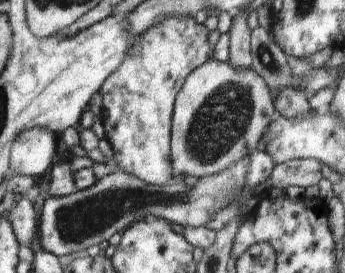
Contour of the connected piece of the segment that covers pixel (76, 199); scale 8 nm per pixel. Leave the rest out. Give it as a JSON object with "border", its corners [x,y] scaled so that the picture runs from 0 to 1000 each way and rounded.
{"border":[[[722,571],[635,637],[577,652],[557,689],[533,670],[533,648],[499,652],[461,681],[348,623],[278,659],[258,689],[220,696],[214,711],[136,722],[122,751],[119,824],[113,817],[107,832],[116,897],[162,941],[226,938],[264,897],[313,883],[330,853],[357,850],[380,817],[417,806],[426,788],[475,799],[510,835],[600,824],[623,780],[661,751],[658,736],[678,696],[704,700],[713,689]]]}

